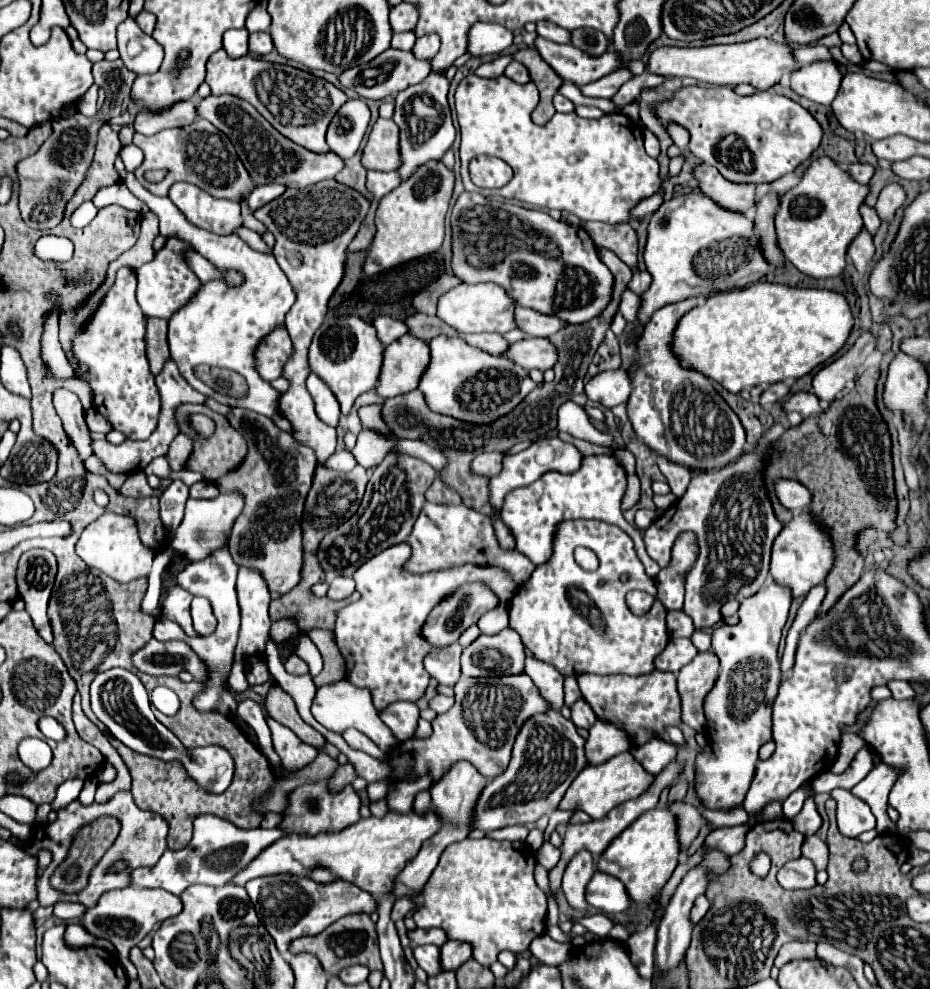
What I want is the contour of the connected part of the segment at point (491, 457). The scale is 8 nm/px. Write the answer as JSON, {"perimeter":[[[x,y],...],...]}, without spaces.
{"perimeter":[[[479,454],[471,462],[471,470],[473,473],[485,476],[485,478],[497,476],[501,472],[501,454]]]}

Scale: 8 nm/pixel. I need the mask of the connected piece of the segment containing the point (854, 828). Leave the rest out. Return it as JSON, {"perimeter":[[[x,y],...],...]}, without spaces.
{"perimeter":[[[835,788],[830,795],[837,800],[837,826],[843,836],[855,838],[861,832],[875,828],[875,816],[863,800],[841,788]]]}

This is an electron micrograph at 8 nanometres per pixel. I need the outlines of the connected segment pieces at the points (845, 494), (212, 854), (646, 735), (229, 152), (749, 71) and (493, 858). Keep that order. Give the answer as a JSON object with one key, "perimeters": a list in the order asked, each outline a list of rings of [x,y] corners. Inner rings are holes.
{"perimeters":[[[[869,366],[857,380],[849,394],[831,402],[821,416],[805,418],[799,426],[785,430],[777,440],[781,450],[771,468],[767,468],[767,482],[781,478],[797,480],[811,492],[807,510],[831,536],[835,564],[825,578],[827,596],[821,604],[819,616],[827,614],[837,600],[861,578],[863,558],[853,550],[855,532],[865,526],[875,526],[879,532],[893,530],[897,500],[893,492],[891,440],[885,422],[875,406],[875,384],[879,366]]],[[[201,814],[195,818],[193,840],[183,850],[167,850],[155,866],[135,868],[131,872],[131,886],[135,888],[163,888],[173,894],[181,894],[187,886],[207,884],[207,886],[225,886],[241,870],[245,870],[263,848],[269,848],[283,834],[277,828],[263,830],[239,830],[229,820],[221,820],[213,814]]],[[[653,670],[643,676],[579,674],[577,682],[593,712],[603,720],[619,724],[631,736],[633,746],[645,744],[653,736],[663,736],[665,726],[679,726],[679,694],[675,692],[673,672]]],[[[197,118],[189,126],[167,128],[153,136],[135,134],[133,144],[139,146],[145,154],[143,164],[133,174],[143,184],[143,188],[147,188],[151,194],[167,196],[167,190],[171,184],[189,182],[189,184],[203,188],[205,192],[209,192],[215,198],[239,200],[241,196],[247,196],[247,192],[251,192],[255,186],[253,180],[249,178],[247,170],[243,168],[241,160],[237,158],[237,152],[235,152],[231,140],[225,134],[221,134],[221,130],[217,130],[211,122],[207,122],[203,118]],[[155,168],[167,168],[169,174],[161,182],[151,184],[143,178],[143,174],[147,170],[155,170]],[[193,176],[197,176],[197,178],[193,178]]],[[[755,38],[741,44],[727,46],[705,46],[705,48],[657,48],[651,52],[649,70],[661,76],[691,76],[699,82],[715,84],[715,86],[735,86],[735,84],[751,84],[755,90],[771,90],[781,82],[783,76],[791,76],[799,70],[799,62],[793,56],[793,48],[789,44],[779,44],[769,38]]],[[[487,838],[455,842],[443,850],[413,920],[417,928],[441,928],[449,940],[471,944],[471,958],[489,968],[501,950],[525,952],[531,940],[543,934],[543,920],[547,928],[547,896],[537,888],[533,868],[535,854],[527,844]]]]}

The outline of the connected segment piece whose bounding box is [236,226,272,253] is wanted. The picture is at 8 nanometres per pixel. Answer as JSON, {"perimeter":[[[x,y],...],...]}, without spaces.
{"perimeter":[[[240,226],[236,230],[236,233],[244,242],[247,242],[249,246],[251,246],[251,248],[253,248],[254,250],[263,253],[272,253],[272,249],[267,246],[267,244],[262,240],[261,236],[258,233],[244,226]]]}

